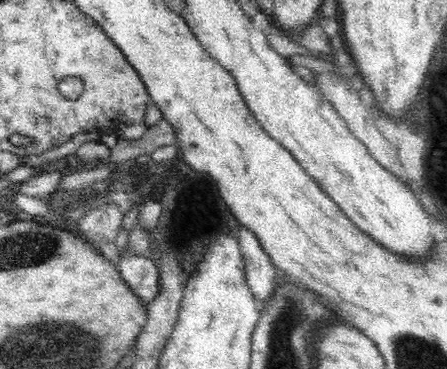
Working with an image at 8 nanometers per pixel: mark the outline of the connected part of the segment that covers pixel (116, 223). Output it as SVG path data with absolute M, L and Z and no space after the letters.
M106 203L92 208L80 221L79 234L83 234L83 239L87 239L101 251L101 246L97 238L115 242L119 230L122 228L124 214L119 211L119 205Z

